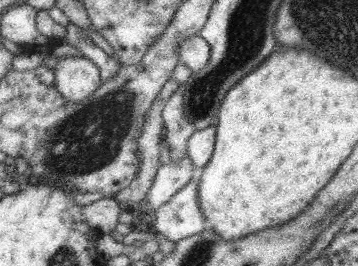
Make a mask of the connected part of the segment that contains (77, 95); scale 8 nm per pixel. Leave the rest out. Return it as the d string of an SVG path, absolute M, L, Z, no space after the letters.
M58 57L54 72L57 92L69 104L85 100L100 83L99 69L85 57Z

